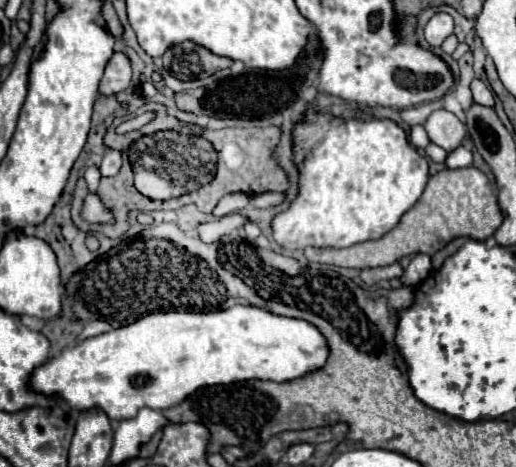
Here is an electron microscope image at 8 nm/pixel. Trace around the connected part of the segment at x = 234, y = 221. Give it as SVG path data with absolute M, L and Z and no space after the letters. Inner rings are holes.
M227 215L227 217L217 219L217 221L199 223L197 235L199 235L199 239L203 239L203 243L217 243L223 235L229 235L231 231L241 227L245 221L247 219L241 215Z

